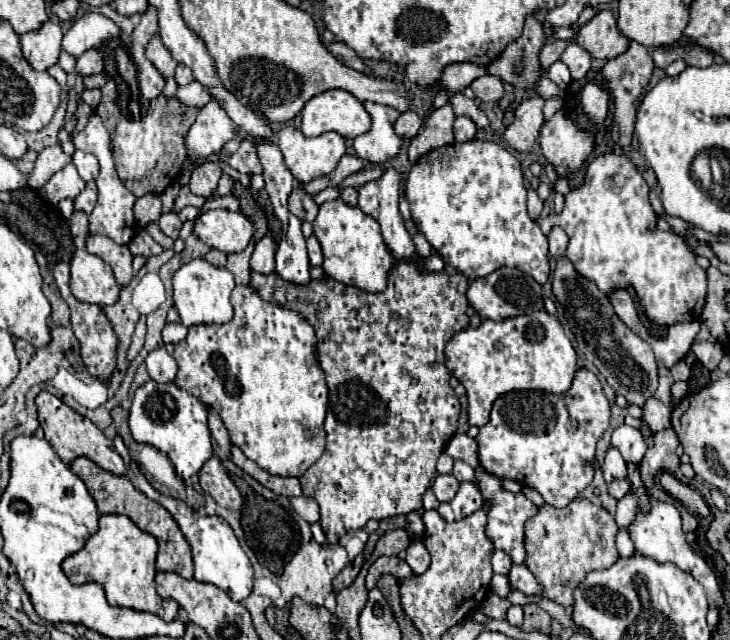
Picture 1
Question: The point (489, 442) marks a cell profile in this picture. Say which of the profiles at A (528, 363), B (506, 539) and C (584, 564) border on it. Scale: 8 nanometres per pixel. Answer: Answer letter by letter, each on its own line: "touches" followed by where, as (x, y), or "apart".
A: touches (528, 389)
B: touches (489, 473)
C: touches (565, 505)

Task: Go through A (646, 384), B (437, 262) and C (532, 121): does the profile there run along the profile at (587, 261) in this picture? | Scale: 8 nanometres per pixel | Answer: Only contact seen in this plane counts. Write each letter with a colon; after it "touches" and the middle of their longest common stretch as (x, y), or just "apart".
A: touches (584, 276)
B: apart
C: apart

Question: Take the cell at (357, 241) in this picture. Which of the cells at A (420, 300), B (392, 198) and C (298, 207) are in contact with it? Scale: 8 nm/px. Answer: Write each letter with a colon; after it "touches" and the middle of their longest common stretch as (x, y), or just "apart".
A: touches (360, 288)
B: touches (380, 231)
C: touches (316, 214)

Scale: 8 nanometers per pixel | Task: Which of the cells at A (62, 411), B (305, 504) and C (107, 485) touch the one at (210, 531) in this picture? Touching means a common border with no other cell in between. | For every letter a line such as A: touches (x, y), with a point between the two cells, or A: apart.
A: touches (120, 457)
B: apart
C: touches (170, 515)

